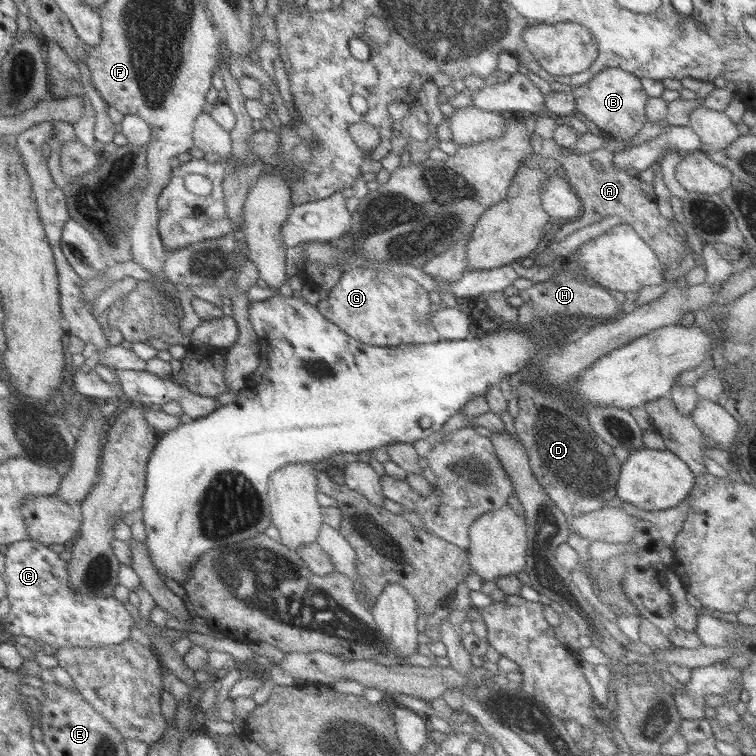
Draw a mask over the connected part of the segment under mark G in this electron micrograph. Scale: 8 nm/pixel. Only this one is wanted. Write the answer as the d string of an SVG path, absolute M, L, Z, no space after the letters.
M347 268L337 284L321 296L317 310L349 338L368 346L395 347L438 341L438 334L427 318L428 293L410 278L373 272L369 268Z

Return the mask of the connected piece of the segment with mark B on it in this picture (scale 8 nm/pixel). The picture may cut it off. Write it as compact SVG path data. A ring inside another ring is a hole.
M604 68L594 74L585 84L571 87L574 110L593 122L597 130L613 139L633 141L637 131L645 124L644 106L648 96L643 92L640 79L619 68Z

